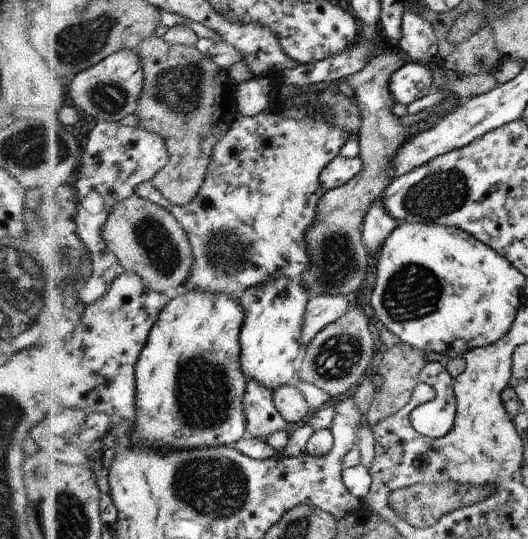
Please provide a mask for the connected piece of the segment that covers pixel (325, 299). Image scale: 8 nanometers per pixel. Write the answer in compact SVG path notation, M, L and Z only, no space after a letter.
M318 295L309 299L305 323L302 327L302 354L306 345L312 342L322 329L334 320L340 319L348 311L350 308L348 301L349 299L343 295Z

